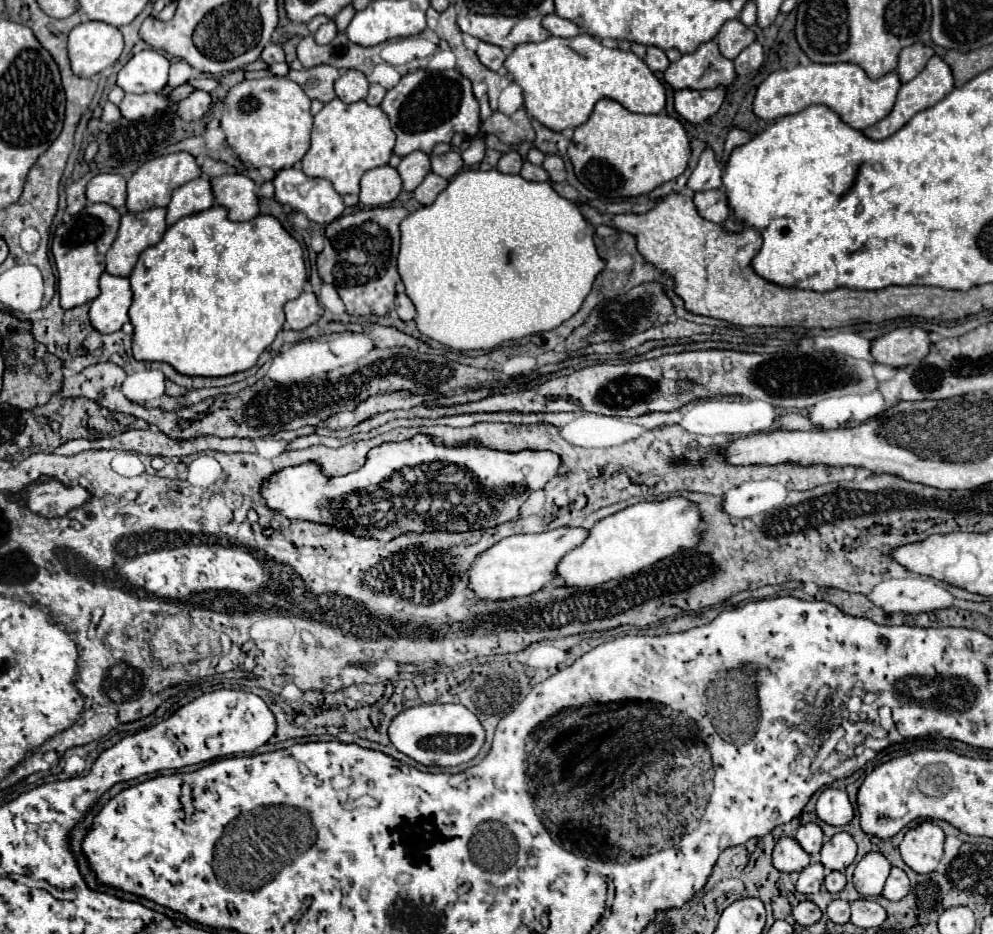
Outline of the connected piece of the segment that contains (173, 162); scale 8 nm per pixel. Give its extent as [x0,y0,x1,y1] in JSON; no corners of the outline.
[126,152,202,212]

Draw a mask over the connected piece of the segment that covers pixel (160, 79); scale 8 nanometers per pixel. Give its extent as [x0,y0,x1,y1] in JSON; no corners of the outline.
[118,48,170,94]

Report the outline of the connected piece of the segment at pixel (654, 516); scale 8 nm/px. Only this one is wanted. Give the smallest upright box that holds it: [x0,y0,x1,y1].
[556,496,700,588]

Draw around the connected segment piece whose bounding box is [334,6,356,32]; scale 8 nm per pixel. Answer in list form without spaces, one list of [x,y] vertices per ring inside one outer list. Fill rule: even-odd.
[[[346,6],[338,16],[334,16],[334,24],[336,24],[336,28],[338,28],[338,32],[344,32],[346,30],[346,26],[350,24],[350,20],[354,18],[354,8],[352,6]]]

